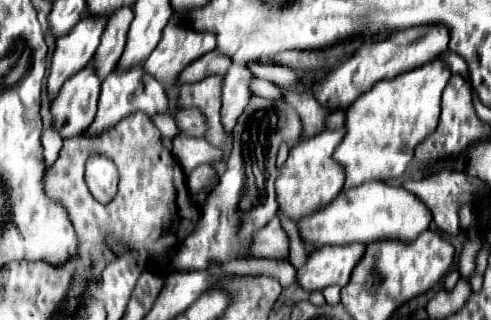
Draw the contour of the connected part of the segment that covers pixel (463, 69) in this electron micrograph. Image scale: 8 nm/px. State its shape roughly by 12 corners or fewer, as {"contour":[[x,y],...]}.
{"contour":[[445,51],[451,73],[469,79],[469,69],[463,57]]}

